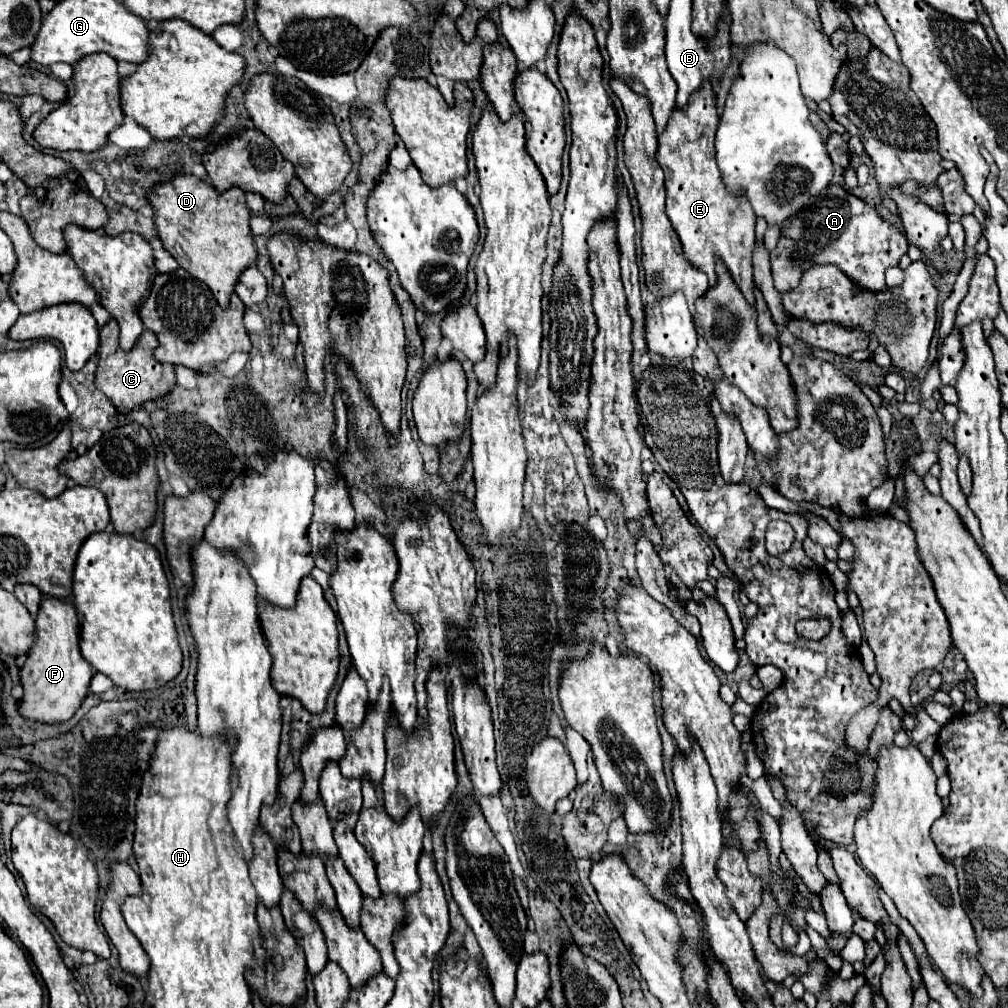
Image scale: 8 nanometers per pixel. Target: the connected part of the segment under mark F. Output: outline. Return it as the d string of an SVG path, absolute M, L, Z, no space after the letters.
M45 595L35 623L35 645L19 671L23 697L17 711L29 721L33 719L51 725L63 723L81 707L93 677L91 665L81 657L79 651L79 619L75 605L71 601L51 599Z

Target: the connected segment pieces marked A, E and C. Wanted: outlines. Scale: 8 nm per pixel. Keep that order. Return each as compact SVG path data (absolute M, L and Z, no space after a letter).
M829 183L819 197L811 199L811 203L783 223L779 243L771 253L771 273L775 289L787 293L799 285L803 271L813 265L835 265L857 287L871 293L885 293L885 271L897 267L907 249L907 237L897 225L891 225L877 209L869 207L841 185Z
M709 81L691 95L685 107L675 107L667 127L659 135L659 147L655 159L665 171L667 189L667 215L683 243L687 259L709 275L709 283L715 279L715 257L721 257L731 271L735 283L743 291L745 299L753 307L753 267L751 253L755 247L755 213L749 201L739 195L733 197L715 161L715 131L717 131L717 105L715 93Z
M113 319L107 325L99 327L101 341L99 341L99 363L95 371L95 385L99 391L103 391L109 397L109 401L115 405L119 413L129 413L133 407L163 397L169 389L173 389L175 373L171 365L153 359L153 349L157 347L153 331L145 329L131 351L123 351L117 345L117 337L119 337L119 327Z

